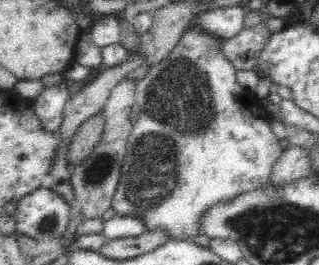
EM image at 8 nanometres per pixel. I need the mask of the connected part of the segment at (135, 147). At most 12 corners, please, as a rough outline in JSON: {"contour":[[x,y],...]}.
{"contour":[[193,25],[136,82],[111,199],[170,240],[283,152]]}

